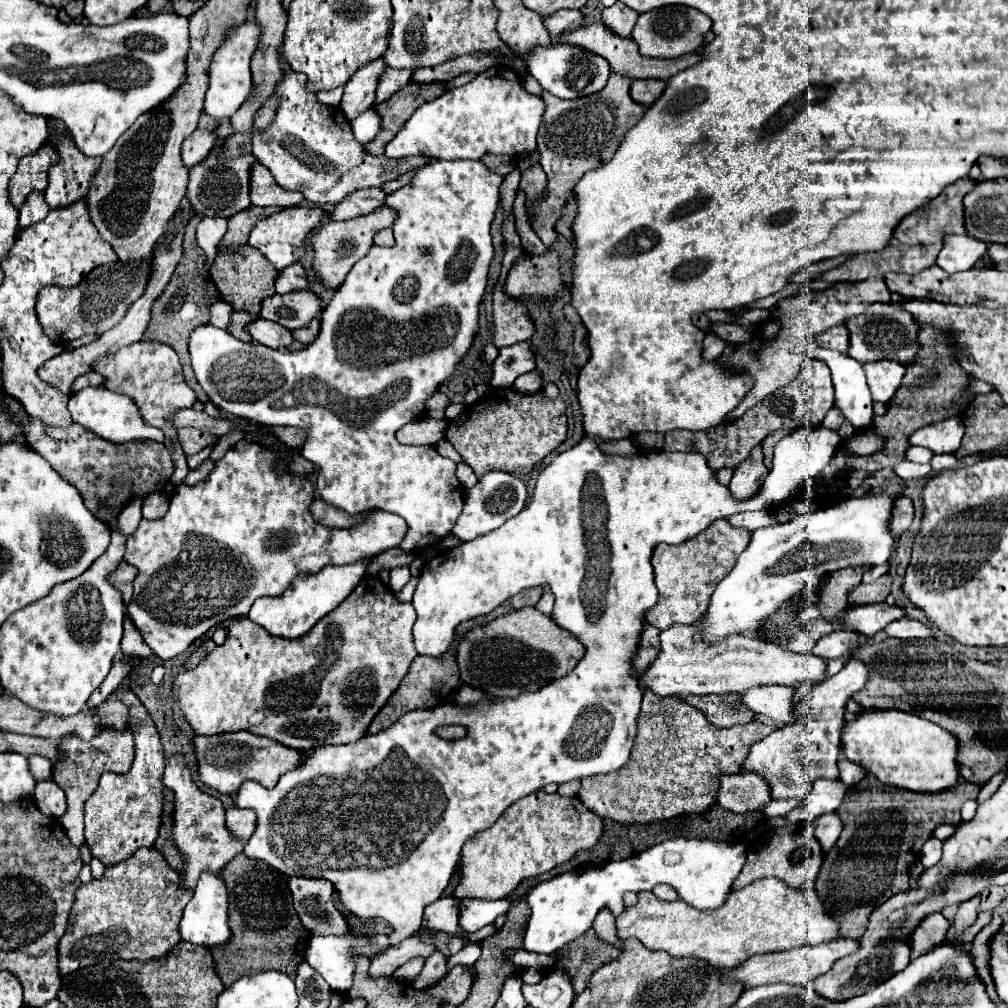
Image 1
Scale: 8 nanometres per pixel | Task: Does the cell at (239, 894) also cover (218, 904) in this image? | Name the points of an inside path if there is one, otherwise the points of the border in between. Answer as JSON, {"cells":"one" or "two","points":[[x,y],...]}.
{"cells":"two","points":[[211,949],[211,947],[223,946],[226,942],[229,942],[229,937],[232,937],[232,931],[228,924],[228,889],[220,873]]}

